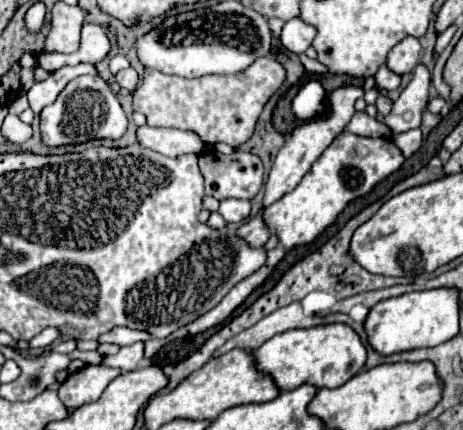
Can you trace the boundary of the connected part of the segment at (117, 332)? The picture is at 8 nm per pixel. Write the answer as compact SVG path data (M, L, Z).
M115 326L111 332L105 332L99 336L99 342L113 342L113 344L119 344L119 346L129 346L129 344L135 344L135 342L147 342L151 340L153 336L149 332L143 332L143 330L131 330L131 328L123 328L123 326Z

